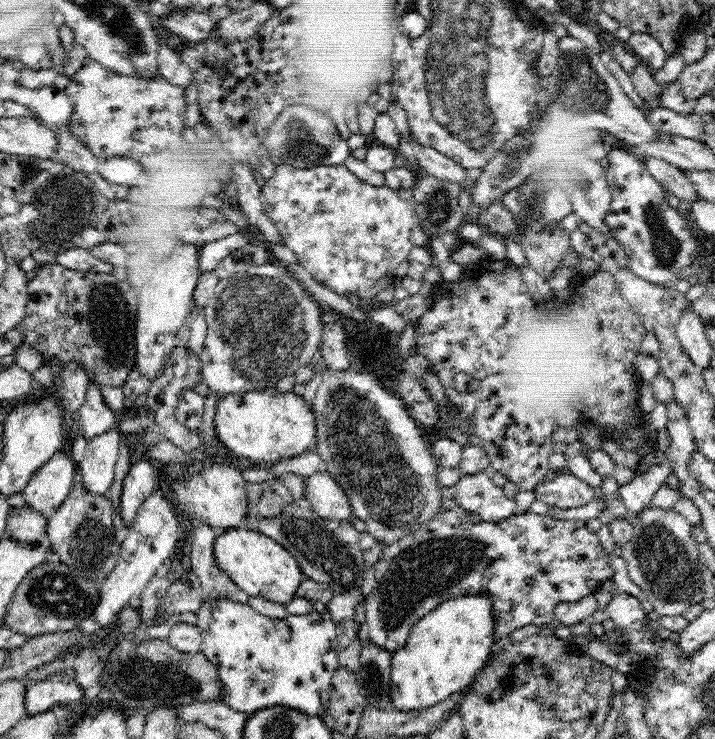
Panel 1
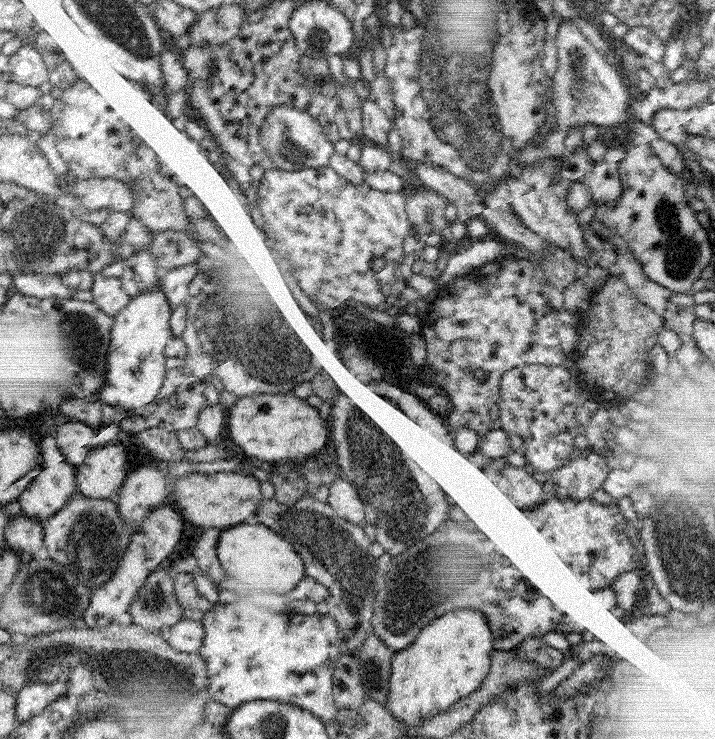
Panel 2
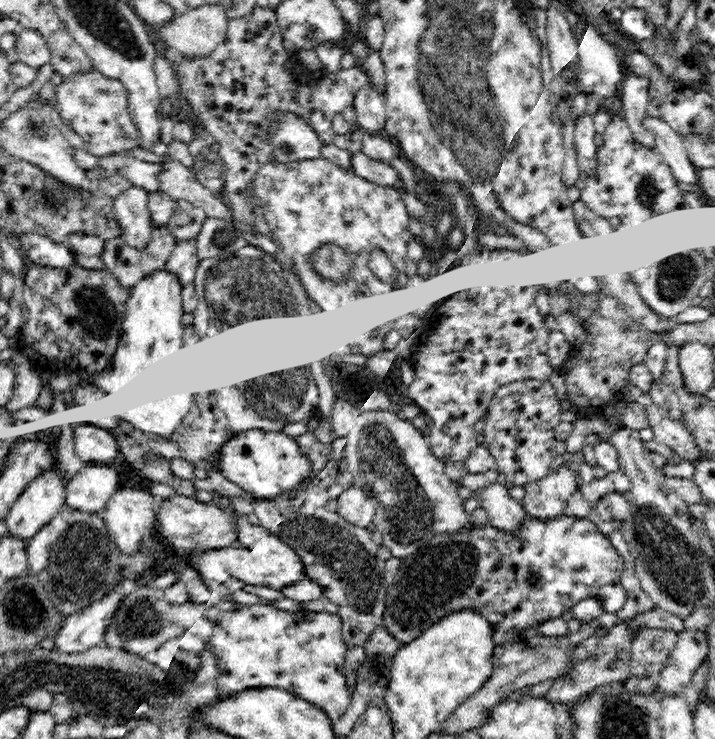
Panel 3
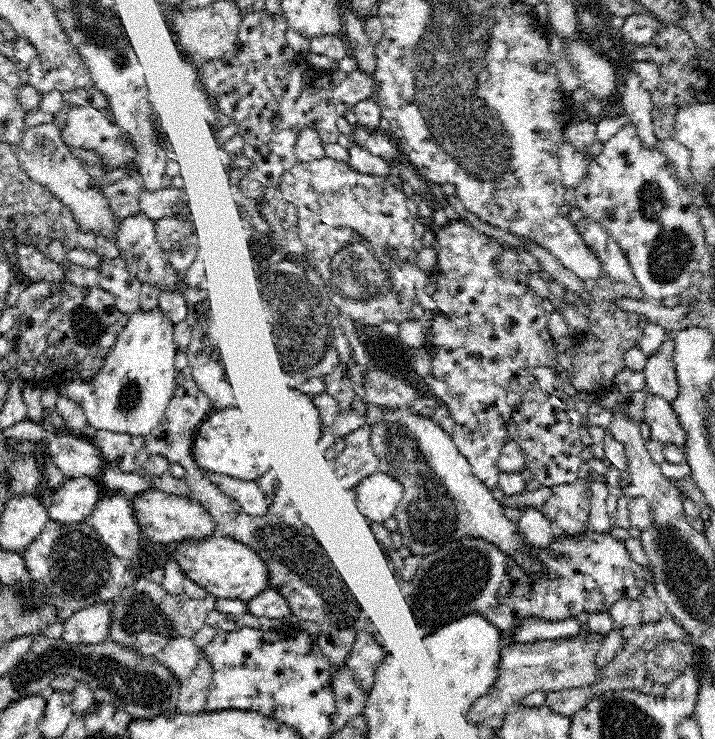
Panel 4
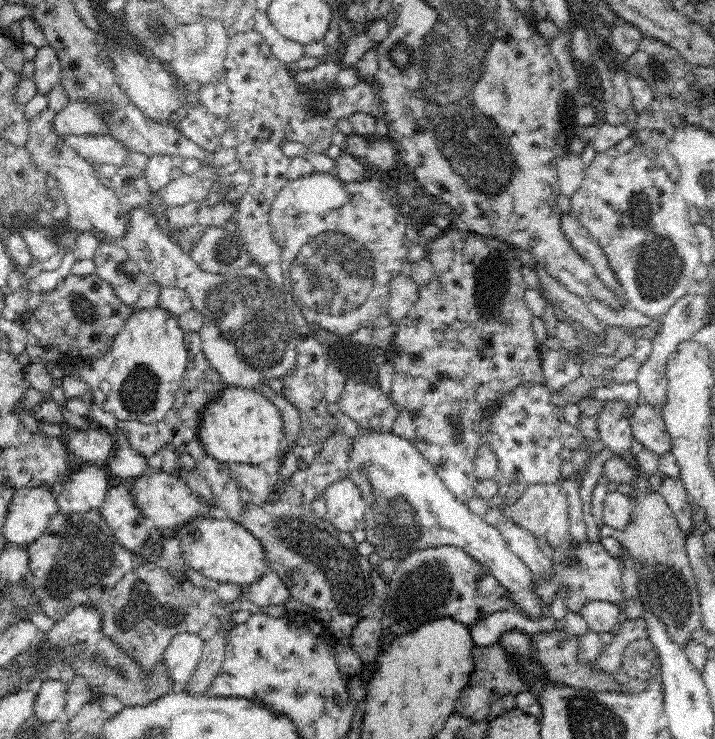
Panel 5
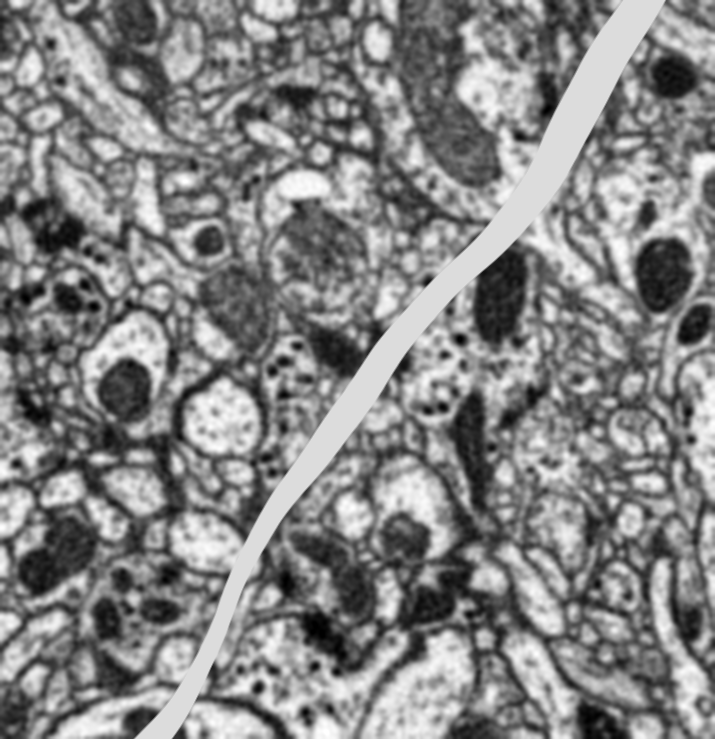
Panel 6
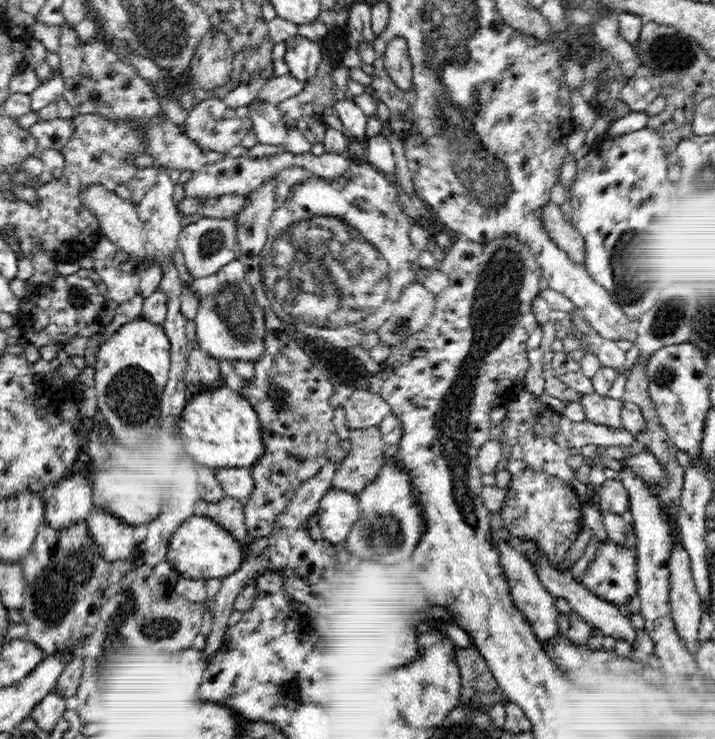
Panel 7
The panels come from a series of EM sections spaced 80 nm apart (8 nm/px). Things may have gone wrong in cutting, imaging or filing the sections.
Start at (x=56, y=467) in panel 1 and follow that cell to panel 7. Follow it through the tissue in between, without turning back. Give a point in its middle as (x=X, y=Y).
(x=16, y=522)

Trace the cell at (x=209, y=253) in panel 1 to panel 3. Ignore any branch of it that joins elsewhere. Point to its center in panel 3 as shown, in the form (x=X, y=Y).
(x=182, y=261)

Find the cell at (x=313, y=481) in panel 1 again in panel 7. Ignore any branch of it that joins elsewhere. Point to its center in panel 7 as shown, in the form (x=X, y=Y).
(x=338, y=511)

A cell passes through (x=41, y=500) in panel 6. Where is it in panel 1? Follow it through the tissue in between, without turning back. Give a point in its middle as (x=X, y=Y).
(x=98, y=471)

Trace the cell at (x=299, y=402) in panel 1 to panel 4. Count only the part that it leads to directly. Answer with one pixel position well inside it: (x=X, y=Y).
(x=240, y=443)

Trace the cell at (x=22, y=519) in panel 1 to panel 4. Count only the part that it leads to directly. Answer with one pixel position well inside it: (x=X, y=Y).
(x=10, y=567)

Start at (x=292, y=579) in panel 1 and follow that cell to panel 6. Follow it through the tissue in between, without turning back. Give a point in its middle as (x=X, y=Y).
(x=203, y=542)

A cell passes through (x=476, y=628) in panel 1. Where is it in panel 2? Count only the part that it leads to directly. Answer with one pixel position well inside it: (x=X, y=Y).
(x=450, y=659)

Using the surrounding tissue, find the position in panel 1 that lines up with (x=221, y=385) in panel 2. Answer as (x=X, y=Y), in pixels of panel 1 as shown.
(x=205, y=380)

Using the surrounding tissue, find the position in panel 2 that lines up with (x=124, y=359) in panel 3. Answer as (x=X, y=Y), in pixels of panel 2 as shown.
(x=105, y=378)

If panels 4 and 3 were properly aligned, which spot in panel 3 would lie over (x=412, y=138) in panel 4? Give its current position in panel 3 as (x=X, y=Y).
(x=414, y=138)

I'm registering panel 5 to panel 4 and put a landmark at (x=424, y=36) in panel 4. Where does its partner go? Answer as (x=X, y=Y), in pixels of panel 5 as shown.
(x=429, y=44)

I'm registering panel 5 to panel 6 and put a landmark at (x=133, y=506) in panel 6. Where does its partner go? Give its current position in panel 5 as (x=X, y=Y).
(x=147, y=515)

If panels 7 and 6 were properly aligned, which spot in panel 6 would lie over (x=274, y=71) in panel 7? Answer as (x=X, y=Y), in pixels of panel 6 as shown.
(x=246, y=69)

